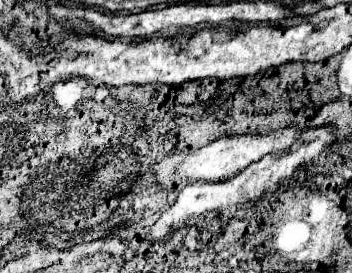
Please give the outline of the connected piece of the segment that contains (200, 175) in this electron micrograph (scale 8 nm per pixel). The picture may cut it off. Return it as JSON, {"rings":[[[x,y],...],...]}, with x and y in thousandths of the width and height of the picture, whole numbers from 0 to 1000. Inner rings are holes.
{"rings":[[[815,465],[804,480],[776,480],[764,495],[679,495],[679,502],[634,502],[599,531],[582,531],[577,546],[554,560],[531,560],[526,590],[503,619],[497,648],[514,663],[548,656],[548,663],[622,663],[639,648],[662,648],[679,626],[690,626],[702,604],[747,582],[753,568],[787,568],[810,560],[832,516],[844,516],[866,480],[849,465]]]}

